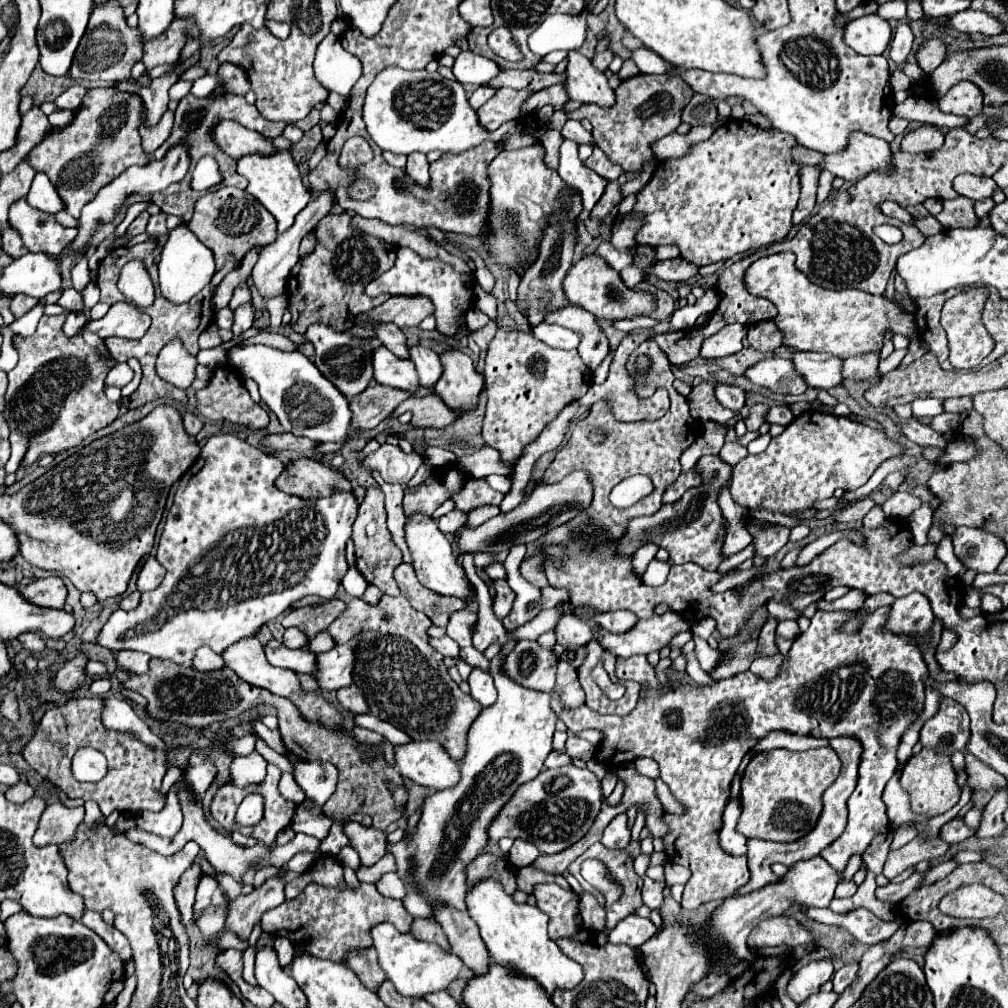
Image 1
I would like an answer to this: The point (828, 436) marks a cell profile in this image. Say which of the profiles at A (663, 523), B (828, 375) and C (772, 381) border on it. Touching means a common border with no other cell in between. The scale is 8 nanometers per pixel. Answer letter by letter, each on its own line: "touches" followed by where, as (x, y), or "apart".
A: touches (731, 477)
B: apart
C: apart

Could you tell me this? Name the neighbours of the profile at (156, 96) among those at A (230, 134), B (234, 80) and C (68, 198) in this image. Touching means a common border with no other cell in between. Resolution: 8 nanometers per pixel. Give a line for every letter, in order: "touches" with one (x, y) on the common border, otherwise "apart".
A: apart
B: apart
C: touches (133, 91)

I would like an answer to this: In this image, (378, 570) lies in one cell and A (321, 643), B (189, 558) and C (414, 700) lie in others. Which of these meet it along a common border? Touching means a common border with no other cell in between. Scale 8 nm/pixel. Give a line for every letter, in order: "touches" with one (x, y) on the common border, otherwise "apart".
A: apart
B: touches (353, 521)
C: touches (391, 595)

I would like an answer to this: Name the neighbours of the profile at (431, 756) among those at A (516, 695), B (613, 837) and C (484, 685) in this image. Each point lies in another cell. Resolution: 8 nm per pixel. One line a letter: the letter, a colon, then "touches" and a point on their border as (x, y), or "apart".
A: touches (457, 781)
B: apart
C: apart

